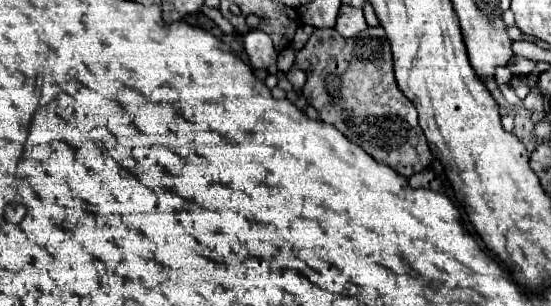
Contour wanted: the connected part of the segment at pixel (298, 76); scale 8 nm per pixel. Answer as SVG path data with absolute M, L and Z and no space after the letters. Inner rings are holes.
M291 66L291 70L285 74L287 76L287 80L293 84L293 88L295 90L299 90L299 88L303 88L303 84L305 84L305 72L301 70L301 68L297 68L297 66Z

